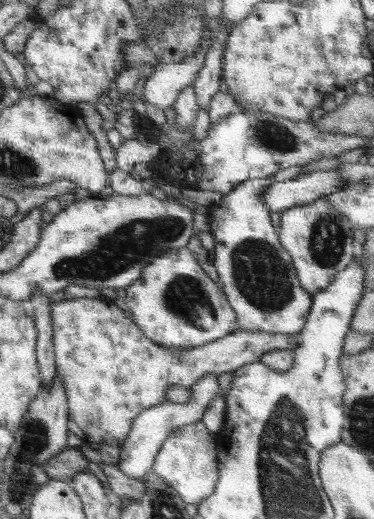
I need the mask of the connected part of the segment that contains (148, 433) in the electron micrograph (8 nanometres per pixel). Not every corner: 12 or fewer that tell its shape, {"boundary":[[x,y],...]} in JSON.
{"boundary":[[217,374],[184,403],[165,401],[135,418],[117,467],[144,480],[166,438],[202,422],[220,391]]}

